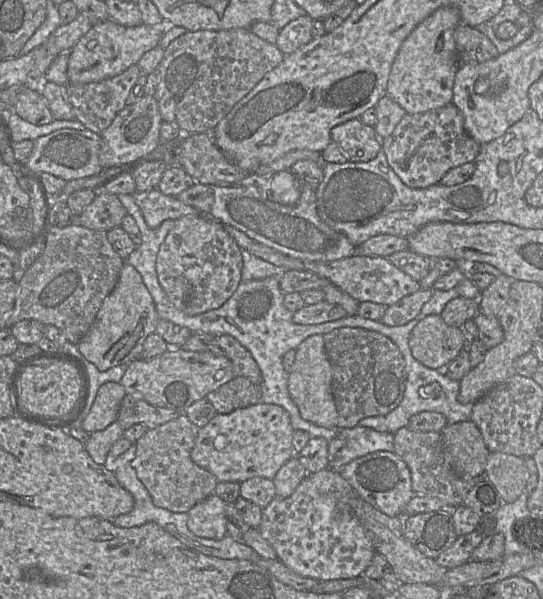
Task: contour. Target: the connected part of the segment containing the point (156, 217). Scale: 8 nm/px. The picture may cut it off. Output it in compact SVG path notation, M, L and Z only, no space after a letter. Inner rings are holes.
M157 188L151 191L136 191L132 196L149 228L156 228L168 219L177 220L188 215L203 215L195 207L184 204L176 196L165 195Z

